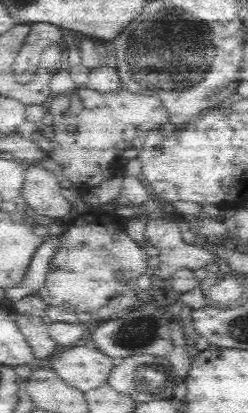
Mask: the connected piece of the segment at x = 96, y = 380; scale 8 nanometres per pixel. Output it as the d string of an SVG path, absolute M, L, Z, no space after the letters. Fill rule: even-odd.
M82 342L61 353L53 353L48 367L59 380L86 392L106 383L113 364L115 361L111 357Z

